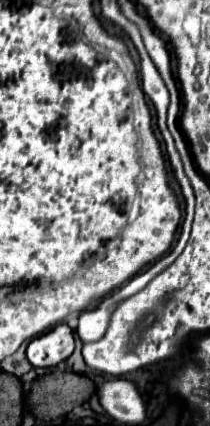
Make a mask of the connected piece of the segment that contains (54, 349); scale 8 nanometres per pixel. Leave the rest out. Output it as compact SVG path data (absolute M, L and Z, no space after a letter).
M66 323L36 337L28 345L28 361L34 367L54 367L66 361L74 351L74 333Z

